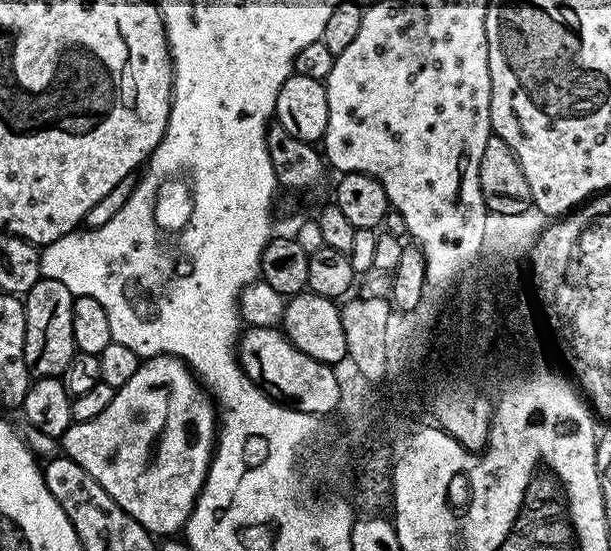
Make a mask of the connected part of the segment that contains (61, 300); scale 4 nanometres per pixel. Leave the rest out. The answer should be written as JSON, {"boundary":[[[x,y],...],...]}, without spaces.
{"boundary":[[[42,276],[31,288],[23,295],[25,303],[25,339],[23,340],[23,356],[29,369],[30,375],[34,379],[39,378],[61,378],[65,369],[71,364],[74,355],[78,353],[75,344],[75,332],[71,328],[71,316],[73,315],[74,294],[59,280],[51,280]]]}

